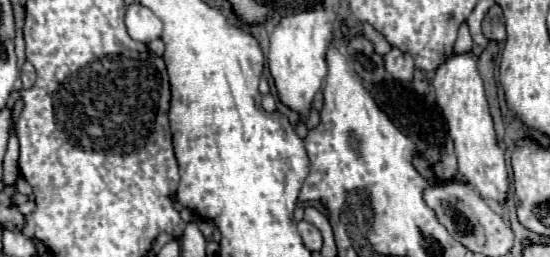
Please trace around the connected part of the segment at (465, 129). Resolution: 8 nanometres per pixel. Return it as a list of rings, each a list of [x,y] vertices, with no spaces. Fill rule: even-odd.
[[[467,52],[449,58],[441,64],[433,78],[433,88],[437,92],[437,104],[447,122],[449,138],[455,144],[455,154],[459,162],[459,174],[485,198],[505,204],[509,192],[509,174],[505,166],[505,154],[497,144],[497,134],[493,130],[493,120],[487,108],[487,98],[483,90],[483,80],[477,72],[477,56]]]

